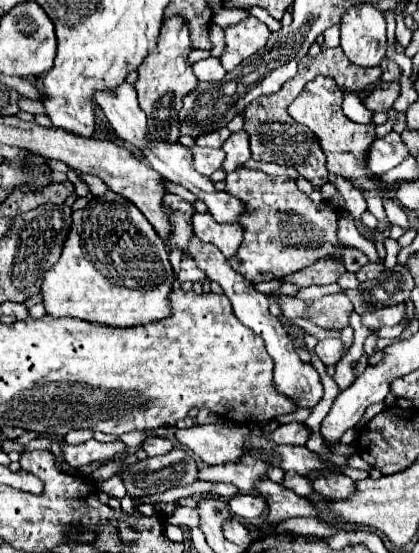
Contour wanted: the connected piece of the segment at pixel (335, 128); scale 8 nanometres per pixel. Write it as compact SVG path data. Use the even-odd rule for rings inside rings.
M316 75L312 81L308 81L302 93L288 105L288 113L296 123L306 125L318 137L318 143L326 155L326 167L330 173L346 177L360 191L368 189L368 191L378 191L380 195L392 193L392 189L380 191L378 179L374 179L372 173L364 169L364 157L368 153L368 145L372 145L372 141L376 139L374 125L358 125L342 113L342 91L336 85L336 81L332 81L332 77Z

